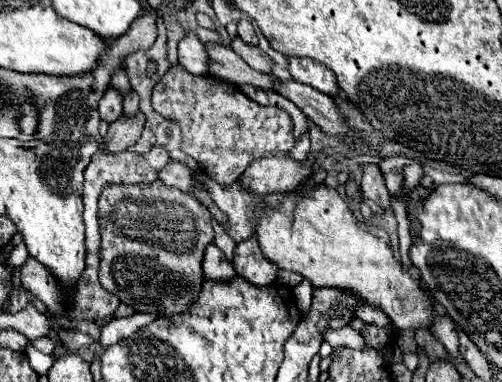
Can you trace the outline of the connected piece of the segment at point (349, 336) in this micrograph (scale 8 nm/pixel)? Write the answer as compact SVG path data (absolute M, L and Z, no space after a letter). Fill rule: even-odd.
M350 325L342 329L324 329L324 339L332 345L332 349L350 347L350 349L364 349L364 337L360 337L360 331L352 329Z

